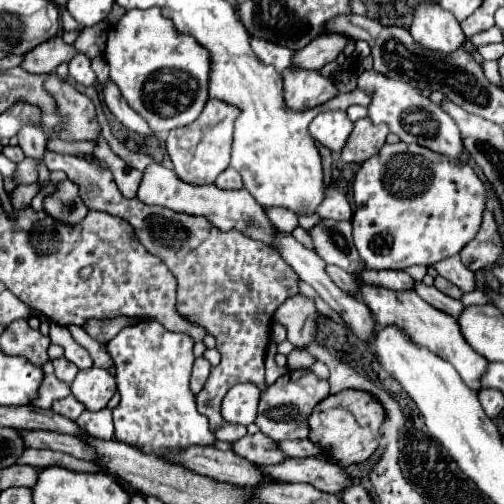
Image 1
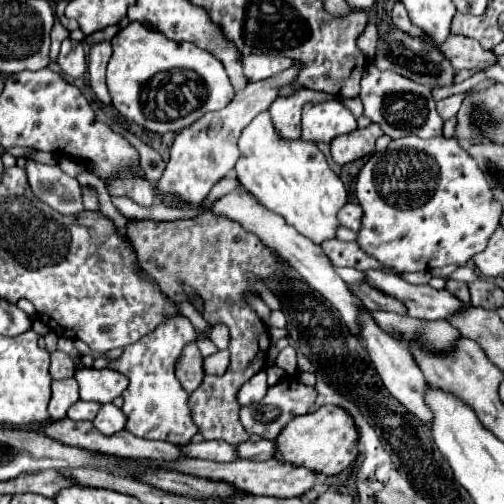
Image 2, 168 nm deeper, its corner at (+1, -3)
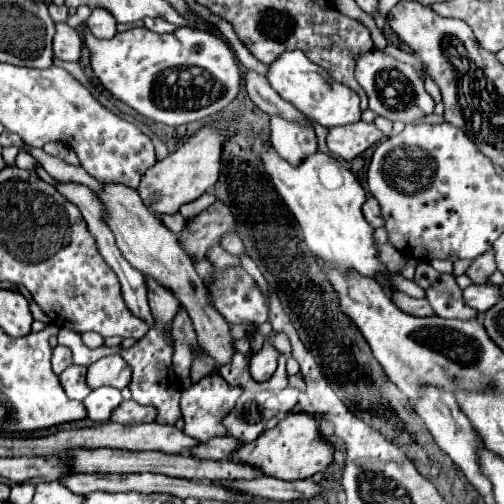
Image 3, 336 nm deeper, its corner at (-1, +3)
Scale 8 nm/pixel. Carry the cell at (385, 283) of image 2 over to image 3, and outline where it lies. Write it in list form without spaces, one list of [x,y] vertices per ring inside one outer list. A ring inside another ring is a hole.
[[[472,284],[462,290],[462,298],[466,306],[476,310],[478,314],[484,314],[488,308],[492,308],[492,304],[500,300],[500,290],[498,286],[492,286],[492,284],[484,284],[484,286]]]

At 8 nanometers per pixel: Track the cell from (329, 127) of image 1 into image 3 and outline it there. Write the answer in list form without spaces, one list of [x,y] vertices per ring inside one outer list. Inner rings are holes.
[[[300,50],[282,52],[272,64],[268,64],[266,80],[284,100],[294,104],[302,114],[322,124],[324,128],[334,128],[360,120],[360,106],[358,106],[356,92],[330,80],[330,76],[320,66],[310,62]]]

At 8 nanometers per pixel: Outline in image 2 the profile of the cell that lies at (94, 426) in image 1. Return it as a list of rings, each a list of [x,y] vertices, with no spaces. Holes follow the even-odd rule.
[[[112,402],[104,404],[98,416],[94,418],[94,426],[102,434],[116,434],[126,426],[126,414],[122,414],[122,410],[116,408]]]

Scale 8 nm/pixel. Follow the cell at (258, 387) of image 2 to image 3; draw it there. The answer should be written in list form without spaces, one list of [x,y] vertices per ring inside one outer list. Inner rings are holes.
[[[264,344],[262,350],[258,350],[250,360],[250,376],[254,382],[266,382],[276,370],[278,350],[272,344]]]

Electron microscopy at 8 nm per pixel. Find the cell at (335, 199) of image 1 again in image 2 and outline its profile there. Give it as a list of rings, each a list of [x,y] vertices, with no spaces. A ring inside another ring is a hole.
[[[346,204],[340,212],[338,212],[338,218],[342,222],[342,226],[358,232],[362,228],[362,208],[358,204]]]

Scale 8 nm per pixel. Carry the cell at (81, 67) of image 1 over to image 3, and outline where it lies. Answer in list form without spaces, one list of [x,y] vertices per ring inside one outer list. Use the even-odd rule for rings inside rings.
[[[56,24],[54,34],[54,56],[66,62],[78,62],[82,52],[82,38],[80,34],[70,28],[68,24]]]

